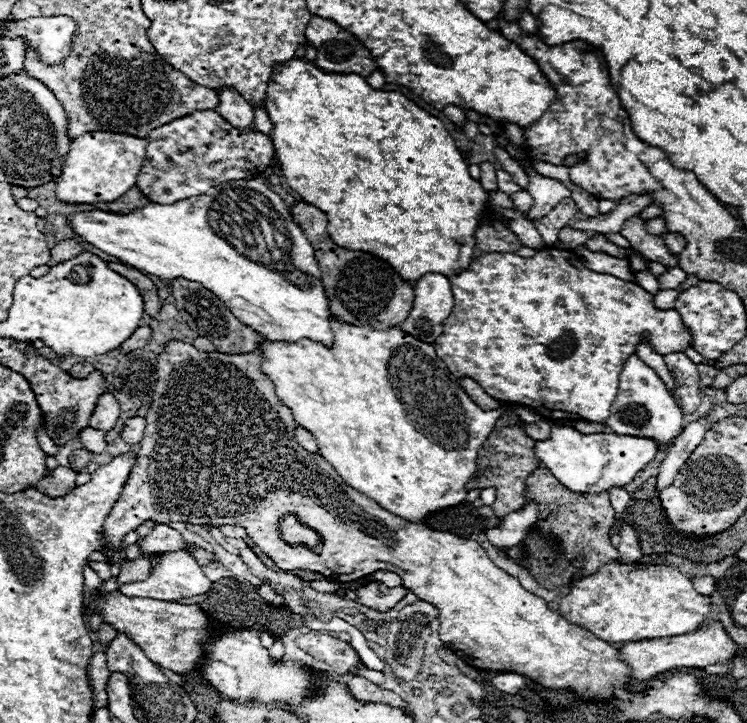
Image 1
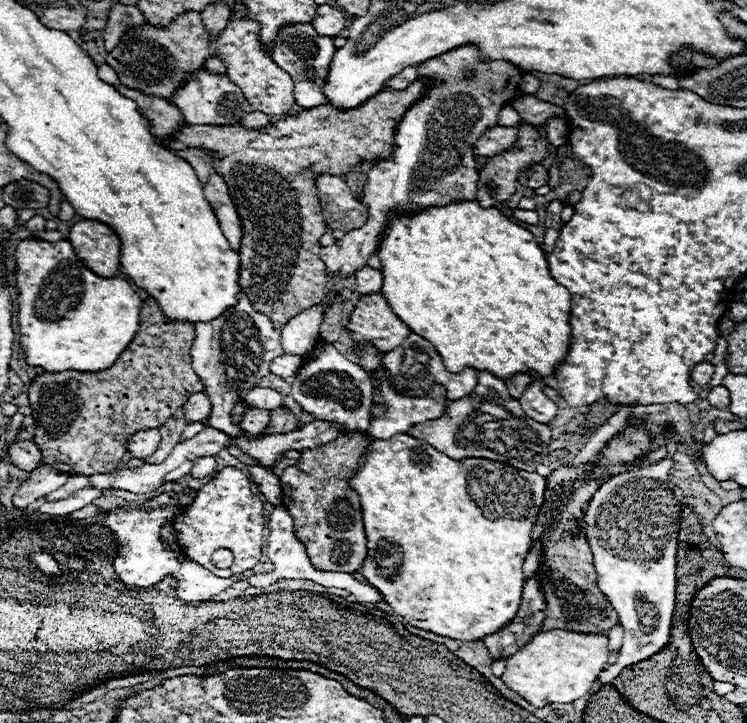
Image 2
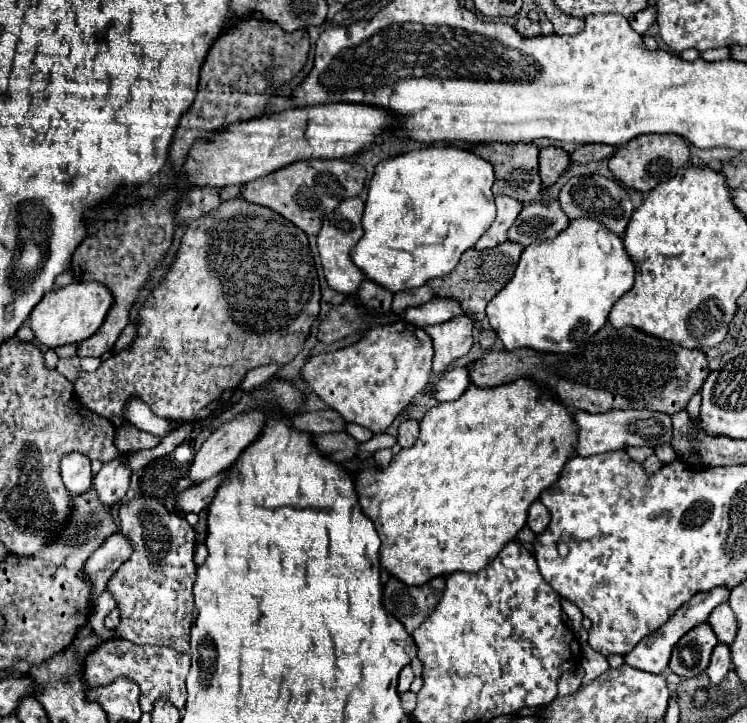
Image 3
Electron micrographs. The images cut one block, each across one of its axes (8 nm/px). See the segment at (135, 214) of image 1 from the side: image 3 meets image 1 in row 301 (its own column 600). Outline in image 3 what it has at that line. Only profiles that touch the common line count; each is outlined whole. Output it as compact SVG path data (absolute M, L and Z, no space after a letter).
M590 218L570 220L568 228L564 228L554 240L544 240L524 248L514 278L486 308L488 322L508 350L534 348L544 352L570 352L606 324L612 304L634 284L634 274L636 268L624 250L622 238L614 236L606 224L598 224L598 220Z

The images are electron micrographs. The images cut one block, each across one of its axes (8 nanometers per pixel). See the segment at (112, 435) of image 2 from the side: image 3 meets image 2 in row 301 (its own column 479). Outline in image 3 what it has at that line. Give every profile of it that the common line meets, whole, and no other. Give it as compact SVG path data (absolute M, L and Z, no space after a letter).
M478 144L472 148L482 158L488 158L496 170L494 194L516 198L524 204L536 200L542 192L542 180L538 174L538 148L534 144Z

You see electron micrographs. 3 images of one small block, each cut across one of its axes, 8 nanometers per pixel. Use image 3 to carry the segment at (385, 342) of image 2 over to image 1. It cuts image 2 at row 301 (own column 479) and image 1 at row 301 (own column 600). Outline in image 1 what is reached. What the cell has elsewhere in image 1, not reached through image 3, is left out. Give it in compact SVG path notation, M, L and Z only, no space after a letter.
M302 200L296 202L290 212L292 220L296 220L300 228L304 228L304 234L308 236L308 240L312 240L312 246L316 248L316 260L322 270L324 292L328 296L328 306L332 308L332 314L336 318L354 326L368 324L378 330L392 328L408 318L414 302L414 286L402 280L388 262L370 252L346 250L342 246L336 246L326 234L326 214L316 206Z

